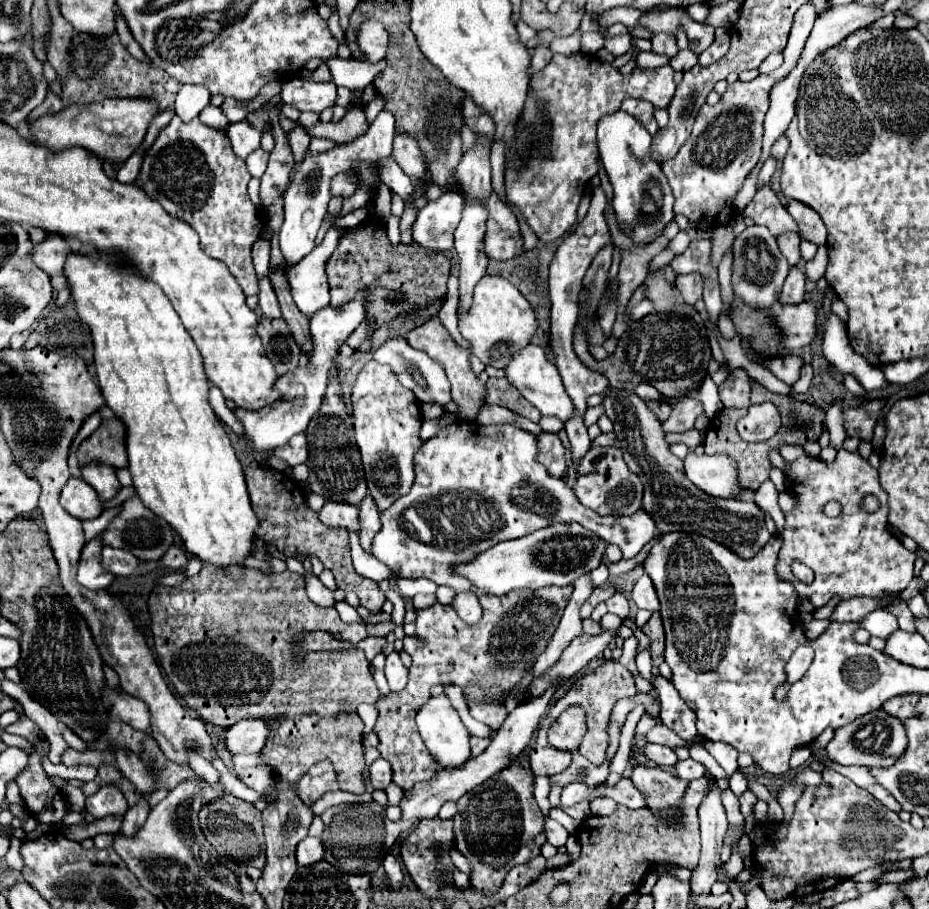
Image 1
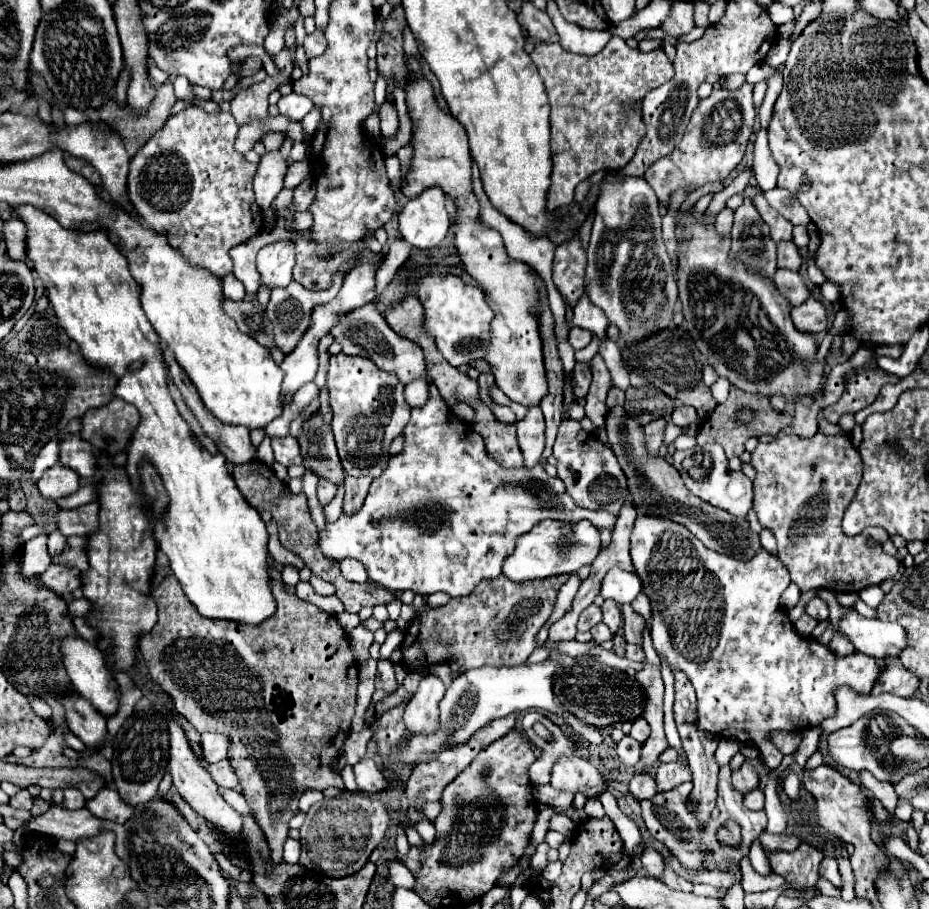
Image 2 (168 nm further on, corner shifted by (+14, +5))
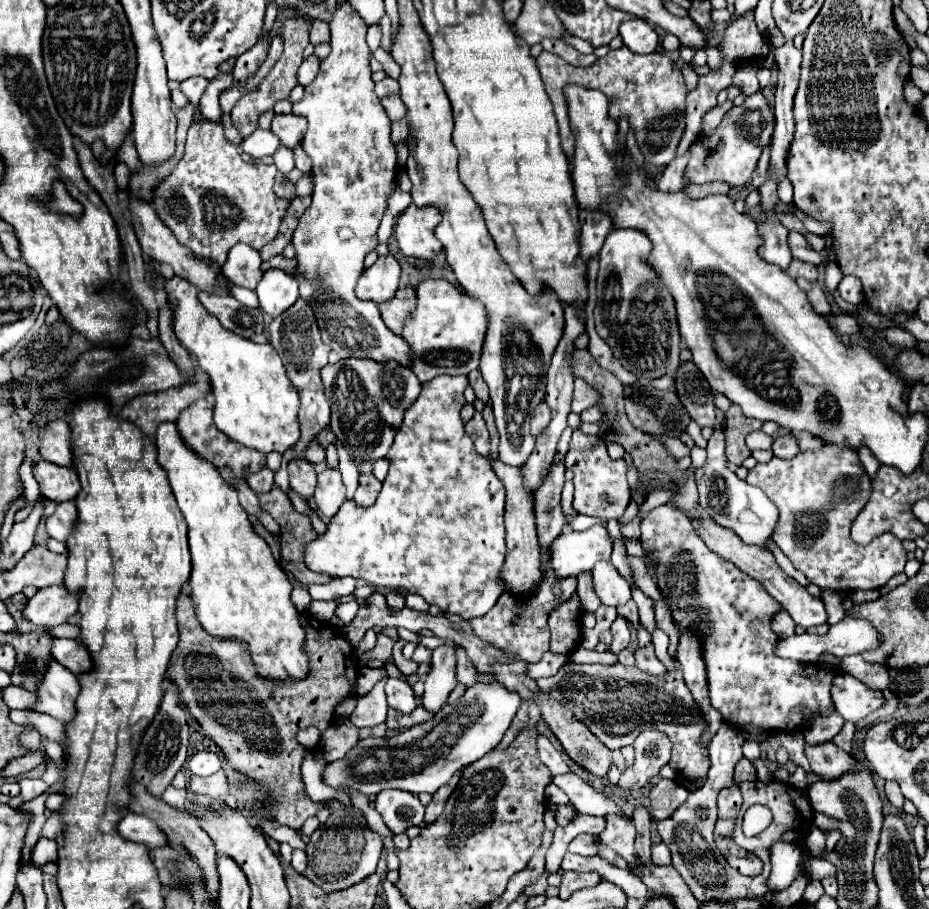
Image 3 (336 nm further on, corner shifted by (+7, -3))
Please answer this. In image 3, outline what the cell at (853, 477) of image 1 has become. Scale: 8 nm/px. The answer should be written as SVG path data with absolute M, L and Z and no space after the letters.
M822 446L816 452L800 452L792 460L772 458L768 464L756 464L748 476L746 482L752 486L758 486L764 490L764 494L778 506L780 510L780 522L776 526L776 538L774 542L778 548L790 558L790 562L806 574L806 578L816 584L822 590L840 590L840 592L852 592L852 590L872 590L882 588L894 574L904 572L906 564L906 550L902 546L902 540L894 534L886 532L874 538L868 546L854 544L850 538L850 528L856 516L866 506L870 494L872 494L872 480L866 474L858 452L850 448L838 448L838 446Z

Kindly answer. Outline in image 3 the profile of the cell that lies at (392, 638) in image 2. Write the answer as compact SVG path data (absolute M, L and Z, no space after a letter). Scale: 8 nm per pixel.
M388 676L384 678L384 682L380 682L368 696L358 698L358 706L354 710L354 714L350 716L350 720L358 726L374 726L386 720L386 712L388 712L388 704L386 704L386 694L384 694L384 684L386 684Z

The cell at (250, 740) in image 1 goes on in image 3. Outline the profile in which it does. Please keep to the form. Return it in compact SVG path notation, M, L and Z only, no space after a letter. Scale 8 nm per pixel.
M196 752L188 762L190 774L198 774L198 776L210 776L218 772L220 768L222 768L222 762L212 752Z

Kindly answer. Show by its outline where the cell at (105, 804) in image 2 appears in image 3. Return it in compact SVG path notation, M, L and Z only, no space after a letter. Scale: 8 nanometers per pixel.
M132 812L126 814L124 820L120 820L118 830L120 830L120 834L124 838L140 842L150 850L170 844L168 836L156 826L156 822L146 818L146 816L142 816L142 814L132 814Z

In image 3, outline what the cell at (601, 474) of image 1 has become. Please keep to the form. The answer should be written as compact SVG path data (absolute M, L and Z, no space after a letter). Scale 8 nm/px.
M574 430L570 440L570 450L564 460L566 468L572 470L574 478L574 510L578 514L594 516L600 520L616 518L620 520L628 502L630 502L630 486L626 482L626 462L612 460L606 452L606 442L598 436L586 436L582 430Z

